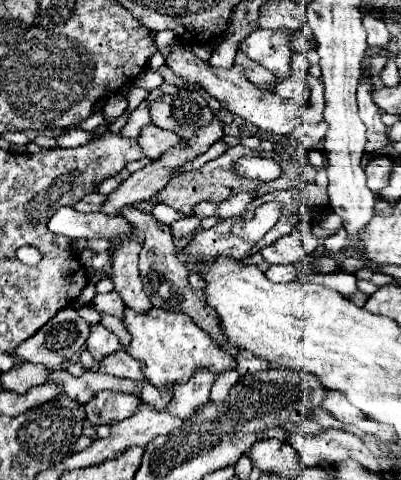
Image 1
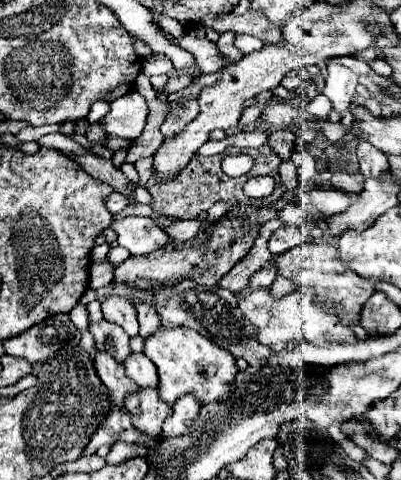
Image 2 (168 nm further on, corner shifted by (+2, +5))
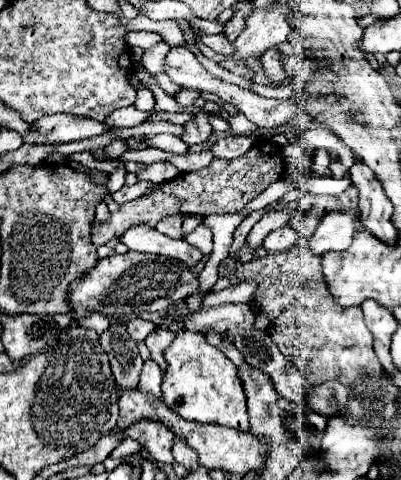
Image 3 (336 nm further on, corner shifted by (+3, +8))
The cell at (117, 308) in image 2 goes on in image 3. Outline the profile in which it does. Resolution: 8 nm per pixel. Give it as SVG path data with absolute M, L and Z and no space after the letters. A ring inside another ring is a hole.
M135 318L135 320L131 320L131 322L127 324L127 332L129 332L129 336L131 336L133 340L145 340L145 336L147 336L153 328L155 328L155 324L149 322L149 320L143 320L143 318Z

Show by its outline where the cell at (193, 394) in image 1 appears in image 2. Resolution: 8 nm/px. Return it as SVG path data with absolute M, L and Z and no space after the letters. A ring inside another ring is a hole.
M184 395L182 399L178 399L178 403L174 405L172 415L164 423L164 437L182 437L182 435L186 435L190 431L192 421L194 421L198 411L200 411L200 405L194 399L194 395Z

